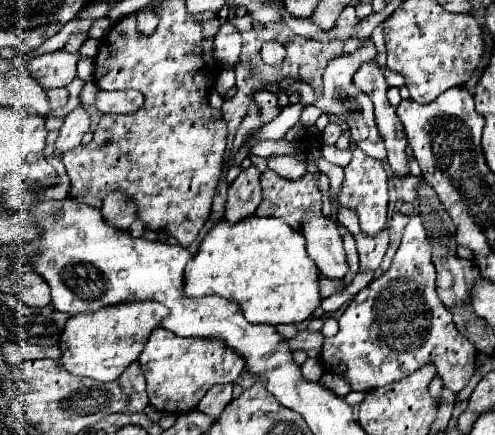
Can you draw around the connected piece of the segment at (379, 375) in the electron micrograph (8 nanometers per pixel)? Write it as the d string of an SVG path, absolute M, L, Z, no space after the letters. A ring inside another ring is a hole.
M412 217L406 225L406 239L402 241L402 249L396 251L396 257L392 259L392 265L386 273L372 279L346 307L342 317L338 319L340 329L334 337L326 337L322 351L320 351L320 363L326 371L334 371L336 375L350 381L352 391L368 393L376 387L394 383L402 377L408 377L424 363L434 363L436 373L442 377L436 377L430 385L430 395L434 399L440 397L442 381L448 389L464 389L468 379L474 373L476 363L476 347L456 329L456 323L452 321L452 311L438 299L436 295L436 271L434 263L430 259L430 243L426 229L422 227L422 221L418 217Z

